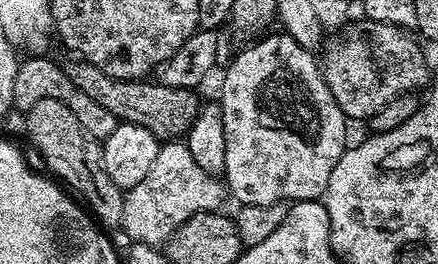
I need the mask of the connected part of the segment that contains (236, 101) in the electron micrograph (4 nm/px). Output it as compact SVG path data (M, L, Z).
M275 32L267 33L265 36L257 39L252 45L249 45L247 48L241 49L244 50L240 54L236 55L234 58L234 63L226 70L226 79L222 82L222 99L220 99L220 105L222 107L222 119L224 120L224 164L226 169L224 171L224 182L228 187L229 193L232 195L232 198L235 198L235 203L247 206L248 204L260 204L261 206L267 206L268 204L276 204L277 202L289 203L291 200L294 202L309 202L311 200L318 200L325 195L326 185L328 180L332 176L332 168L336 168L336 164L340 160L340 156L348 149L348 141L346 142L346 125L348 125L348 119L345 114L342 113L340 104L336 104L336 100L332 96L332 92L328 88L328 84L322 78L322 67L320 65L319 59L315 57L313 53L309 50L305 50L300 44L296 44L296 40L292 40L292 36L285 32Z

